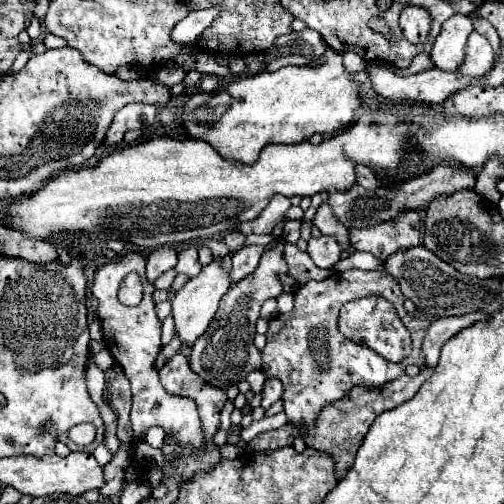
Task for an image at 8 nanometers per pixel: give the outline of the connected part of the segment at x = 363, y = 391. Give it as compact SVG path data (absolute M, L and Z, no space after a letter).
M426 366L426 368L420 370L418 376L406 376L404 374L404 376L396 378L396 380L384 384L384 390L382 388L362 388L362 386L354 388L348 396L344 396L342 400L336 400L336 402L328 404L320 412L316 426L308 428L308 432L302 436L304 442L306 442L306 446L332 454L332 458L336 462L336 474L342 478L348 472L348 468L352 466L352 462L356 458L356 452L358 452L358 448L360 448L366 432L370 430L372 422L382 412L392 410L392 408L404 404L406 400L410 400L418 392L418 388L432 376L432 372L434 372L434 368Z

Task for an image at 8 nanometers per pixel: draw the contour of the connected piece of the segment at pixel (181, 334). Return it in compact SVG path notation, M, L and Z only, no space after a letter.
M212 260L212 264L204 266L202 272L188 280L174 296L172 296L172 318L174 318L174 332L176 336L180 338L182 346L184 348L190 348L208 328L208 324L212 322L216 310L218 310L218 304L220 304L220 298L228 292L230 288L230 278L228 274L222 270L220 266L220 260Z

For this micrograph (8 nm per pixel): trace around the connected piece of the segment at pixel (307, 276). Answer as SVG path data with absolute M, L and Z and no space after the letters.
M286 244L284 246L284 260L288 262L288 274L298 280L298 284L306 284L308 280L324 280L328 278L334 268L328 270L318 270L308 256L308 252L298 250L296 244Z

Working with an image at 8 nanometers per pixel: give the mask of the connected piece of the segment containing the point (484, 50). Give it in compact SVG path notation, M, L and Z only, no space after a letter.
M472 32L466 44L466 56L462 60L462 64L458 66L458 74L462 76L482 76L490 70L490 66L494 64L494 50L488 44L488 40L484 36L480 36L478 32Z

